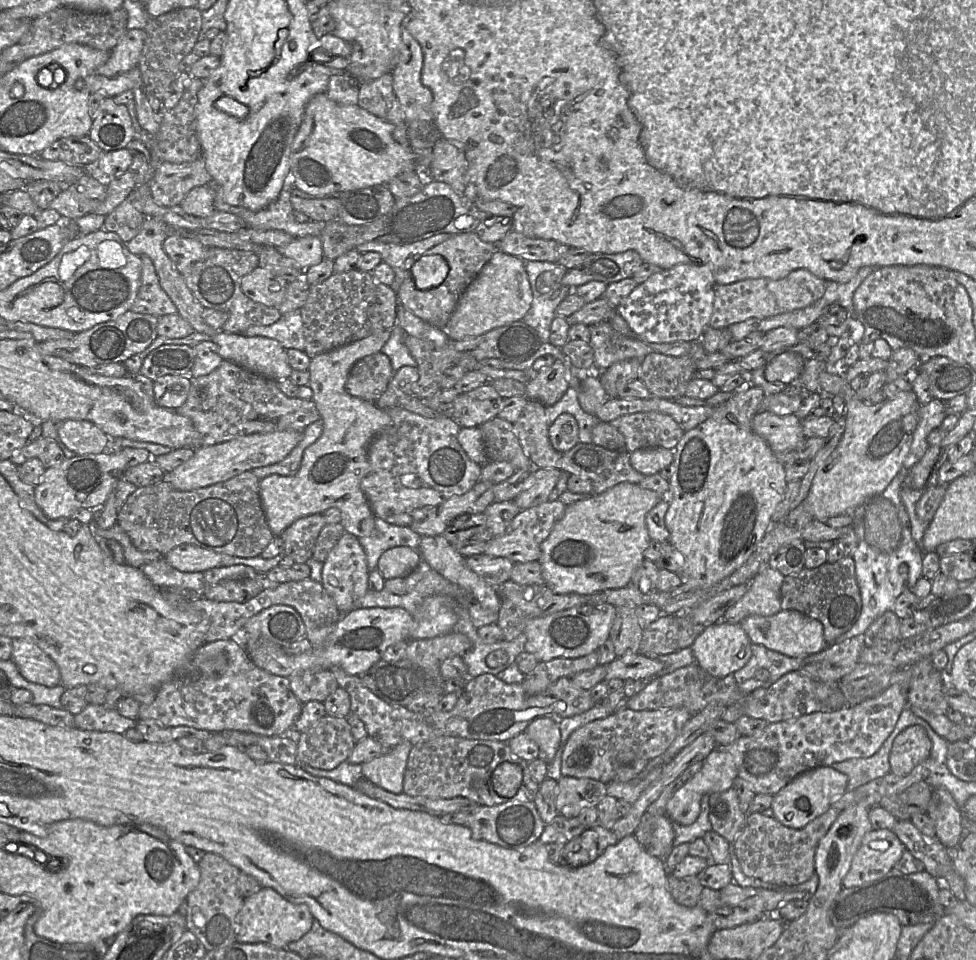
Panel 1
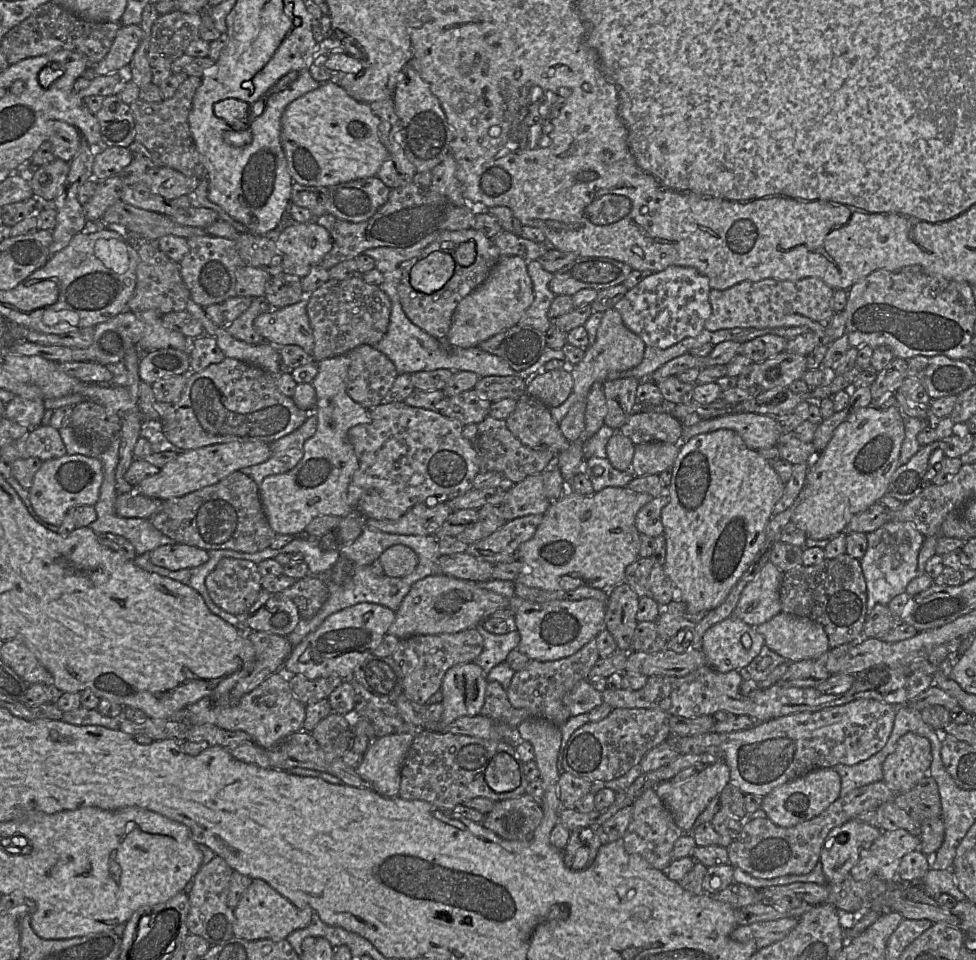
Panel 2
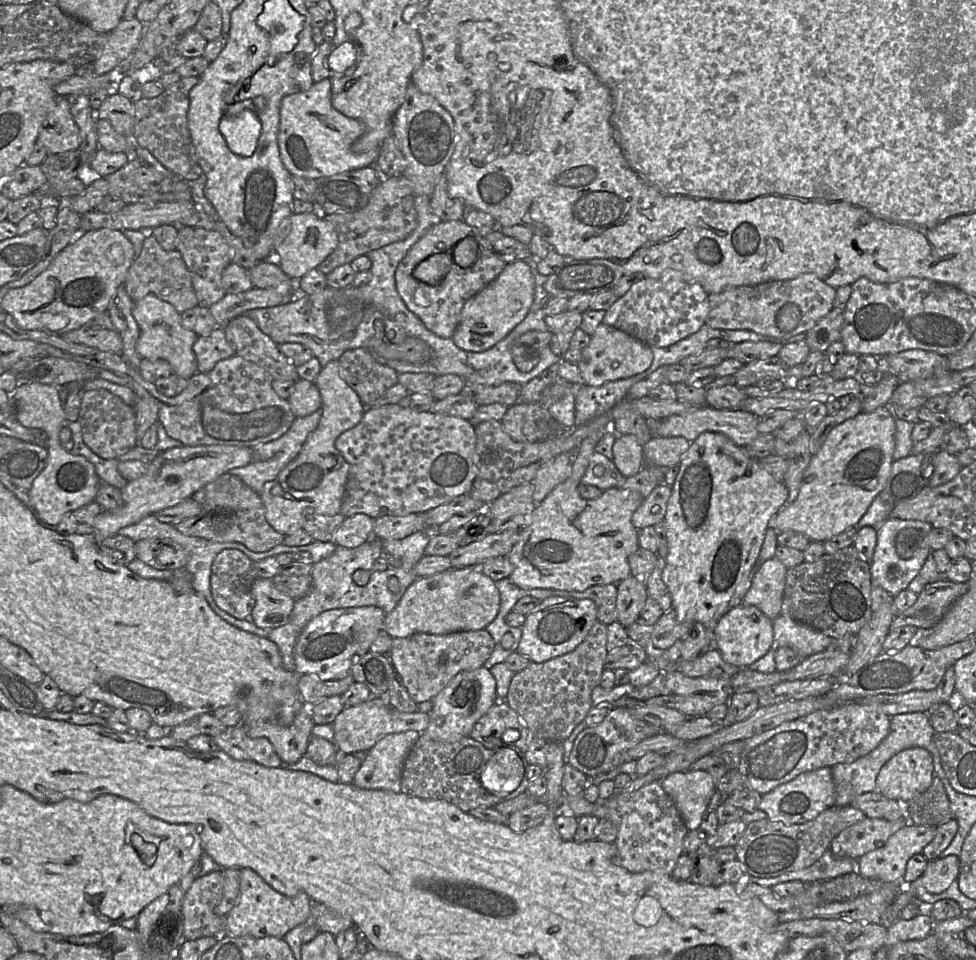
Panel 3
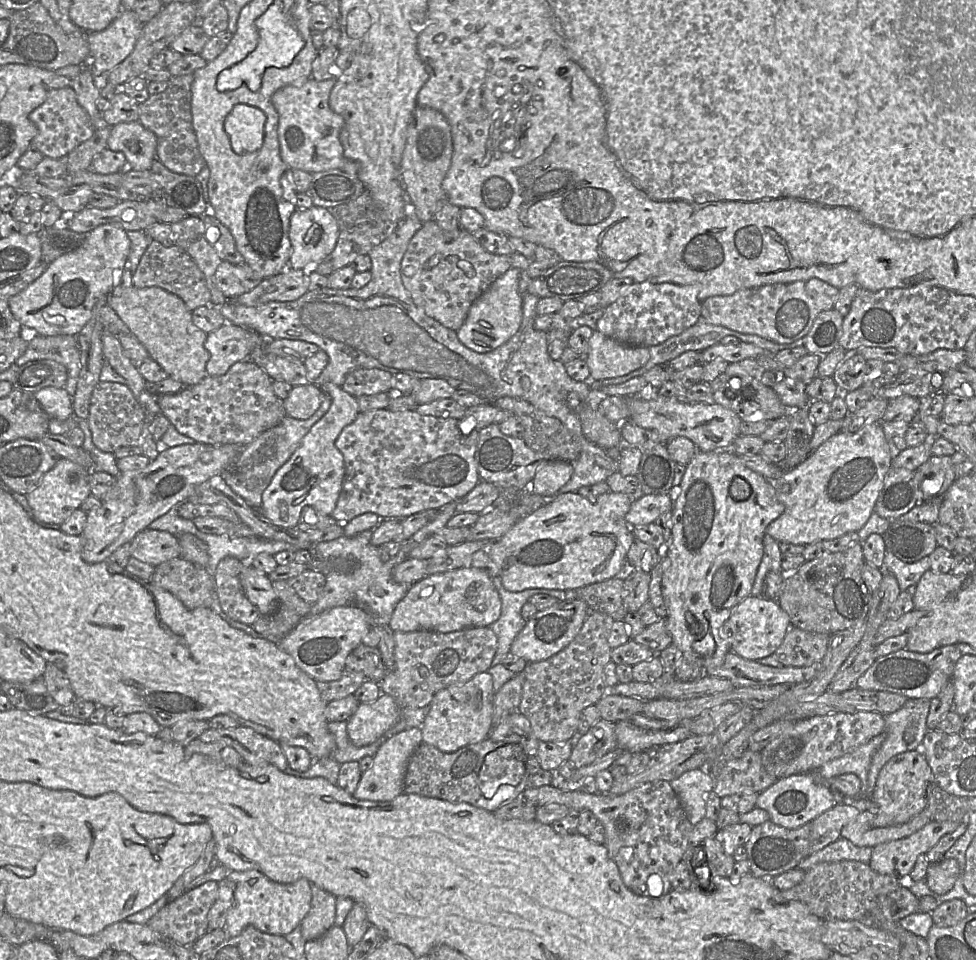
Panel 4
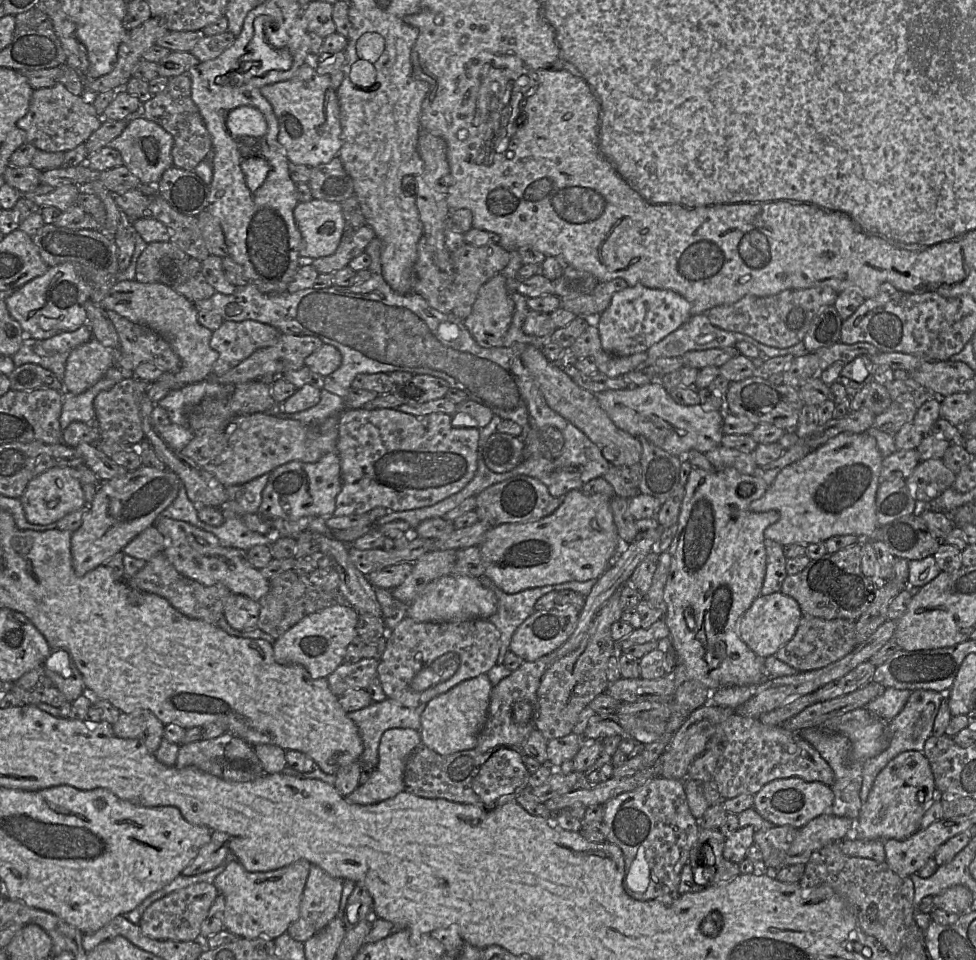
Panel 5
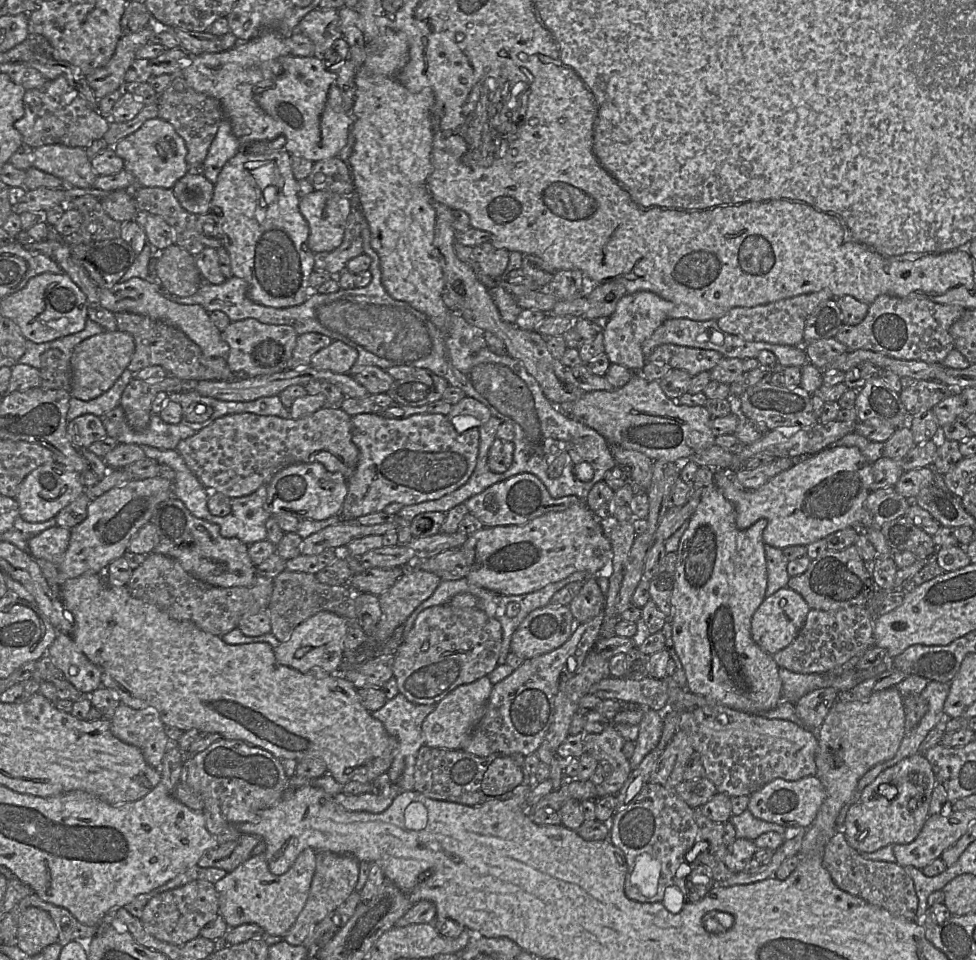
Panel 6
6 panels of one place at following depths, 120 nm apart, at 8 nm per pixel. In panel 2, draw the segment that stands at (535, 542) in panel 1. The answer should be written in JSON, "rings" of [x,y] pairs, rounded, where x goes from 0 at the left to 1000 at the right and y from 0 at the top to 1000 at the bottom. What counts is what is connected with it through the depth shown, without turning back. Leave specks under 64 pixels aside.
{"rings":[[[544,535],[519,543],[499,560],[481,567],[477,576],[504,588],[529,584],[532,569],[547,558],[555,542],[556,535]]]}

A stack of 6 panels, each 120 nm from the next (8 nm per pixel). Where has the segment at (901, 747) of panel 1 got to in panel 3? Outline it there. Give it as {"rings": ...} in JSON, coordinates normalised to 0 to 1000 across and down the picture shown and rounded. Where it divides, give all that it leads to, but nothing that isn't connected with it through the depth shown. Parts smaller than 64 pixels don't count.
{"rings":[[[945,778],[922,782],[902,801],[899,824],[926,836],[948,825],[958,809],[955,786]]]}

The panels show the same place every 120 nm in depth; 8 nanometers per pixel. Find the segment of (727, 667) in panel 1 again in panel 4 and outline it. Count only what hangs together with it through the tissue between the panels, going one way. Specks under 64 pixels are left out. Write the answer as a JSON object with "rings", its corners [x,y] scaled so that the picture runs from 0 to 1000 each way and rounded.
{"rings":[[[768,620],[751,635],[738,654],[738,661],[747,670],[749,679],[762,686],[775,689],[793,681],[810,652],[808,641],[797,626]]]}

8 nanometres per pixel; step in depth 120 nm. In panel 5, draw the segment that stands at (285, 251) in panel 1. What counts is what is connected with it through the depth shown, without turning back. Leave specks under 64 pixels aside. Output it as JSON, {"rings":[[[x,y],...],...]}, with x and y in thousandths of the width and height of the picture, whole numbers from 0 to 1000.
{"rings":[[[321,206],[306,210],[300,224],[310,249],[309,274],[338,267],[344,261],[352,240],[349,211]]]}

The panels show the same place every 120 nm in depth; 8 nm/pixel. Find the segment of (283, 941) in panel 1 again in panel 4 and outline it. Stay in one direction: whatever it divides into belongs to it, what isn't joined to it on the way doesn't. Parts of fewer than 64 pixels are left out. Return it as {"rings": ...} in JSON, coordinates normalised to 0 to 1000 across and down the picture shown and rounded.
{"rings":[[[238,906],[232,915],[241,921],[239,943],[233,951],[230,966],[235,976],[244,975],[254,965],[269,972],[292,975],[307,965],[318,947],[319,920],[313,915],[289,921],[275,916],[263,906]]]}

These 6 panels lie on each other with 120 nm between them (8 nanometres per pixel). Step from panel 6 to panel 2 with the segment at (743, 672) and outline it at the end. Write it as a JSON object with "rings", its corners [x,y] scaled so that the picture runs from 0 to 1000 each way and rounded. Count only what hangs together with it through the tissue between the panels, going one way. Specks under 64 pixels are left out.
{"rings":[[[748,447],[719,451],[697,461],[689,489],[688,503],[682,508],[685,523],[677,533],[682,561],[679,592],[705,638],[724,639],[742,627],[782,569],[786,547],[792,539],[794,526],[803,515],[804,503],[787,479],[777,470],[766,467],[761,457]]]}

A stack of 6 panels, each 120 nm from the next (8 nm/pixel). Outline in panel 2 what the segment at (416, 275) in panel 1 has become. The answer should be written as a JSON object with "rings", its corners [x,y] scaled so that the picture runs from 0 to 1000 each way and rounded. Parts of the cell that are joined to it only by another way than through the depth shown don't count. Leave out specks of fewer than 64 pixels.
{"rings":[[[446,261],[428,271],[420,281],[421,298],[432,305],[451,302],[463,289],[467,273],[459,264]]]}

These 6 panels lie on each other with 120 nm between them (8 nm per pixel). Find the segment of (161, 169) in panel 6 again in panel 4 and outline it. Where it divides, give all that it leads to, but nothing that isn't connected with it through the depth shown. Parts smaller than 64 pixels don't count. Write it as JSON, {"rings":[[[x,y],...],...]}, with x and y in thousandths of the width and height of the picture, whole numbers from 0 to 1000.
{"rings":[[[142,126],[121,128],[114,132],[110,153],[127,159],[130,175],[154,177],[160,165],[161,144]]]}

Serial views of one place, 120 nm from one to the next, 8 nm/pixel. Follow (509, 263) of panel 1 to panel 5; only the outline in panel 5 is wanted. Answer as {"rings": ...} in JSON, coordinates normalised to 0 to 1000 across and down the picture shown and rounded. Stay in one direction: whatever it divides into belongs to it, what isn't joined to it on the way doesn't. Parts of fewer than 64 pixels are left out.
{"rings":[[[509,285],[492,300],[484,325],[474,335],[490,359],[511,361],[524,338],[527,322],[518,291],[515,285]]]}

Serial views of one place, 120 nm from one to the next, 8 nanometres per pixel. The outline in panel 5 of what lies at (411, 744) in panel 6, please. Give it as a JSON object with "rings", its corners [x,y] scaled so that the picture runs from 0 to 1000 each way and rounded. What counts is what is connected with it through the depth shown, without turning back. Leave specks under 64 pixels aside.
{"rings":[[[395,727],[376,736],[357,743],[367,757],[372,772],[372,783],[367,791],[371,800],[384,801],[387,795],[389,771],[401,758],[422,758],[430,763],[431,745],[438,732],[417,736],[406,729]]]}

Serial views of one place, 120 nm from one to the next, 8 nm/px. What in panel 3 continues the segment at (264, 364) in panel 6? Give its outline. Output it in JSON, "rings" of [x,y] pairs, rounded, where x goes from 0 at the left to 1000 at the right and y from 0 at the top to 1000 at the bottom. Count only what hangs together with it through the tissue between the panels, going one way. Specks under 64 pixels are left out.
{"rings":[[[221,341],[212,350],[205,350],[198,360],[202,374],[202,388],[216,386],[220,380],[242,369],[240,361],[233,354],[230,341]]]}

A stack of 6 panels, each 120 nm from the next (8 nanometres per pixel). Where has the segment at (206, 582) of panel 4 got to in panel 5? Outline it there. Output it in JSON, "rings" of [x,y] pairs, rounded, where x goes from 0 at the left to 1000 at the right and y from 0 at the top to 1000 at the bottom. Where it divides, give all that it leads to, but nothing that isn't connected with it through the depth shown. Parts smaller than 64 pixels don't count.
{"rings":[[[162,576],[152,583],[148,592],[134,603],[136,610],[148,617],[169,623],[188,641],[217,651],[222,651],[225,644],[230,642],[230,629],[237,619],[228,608],[210,610],[186,599],[167,576]]]}

